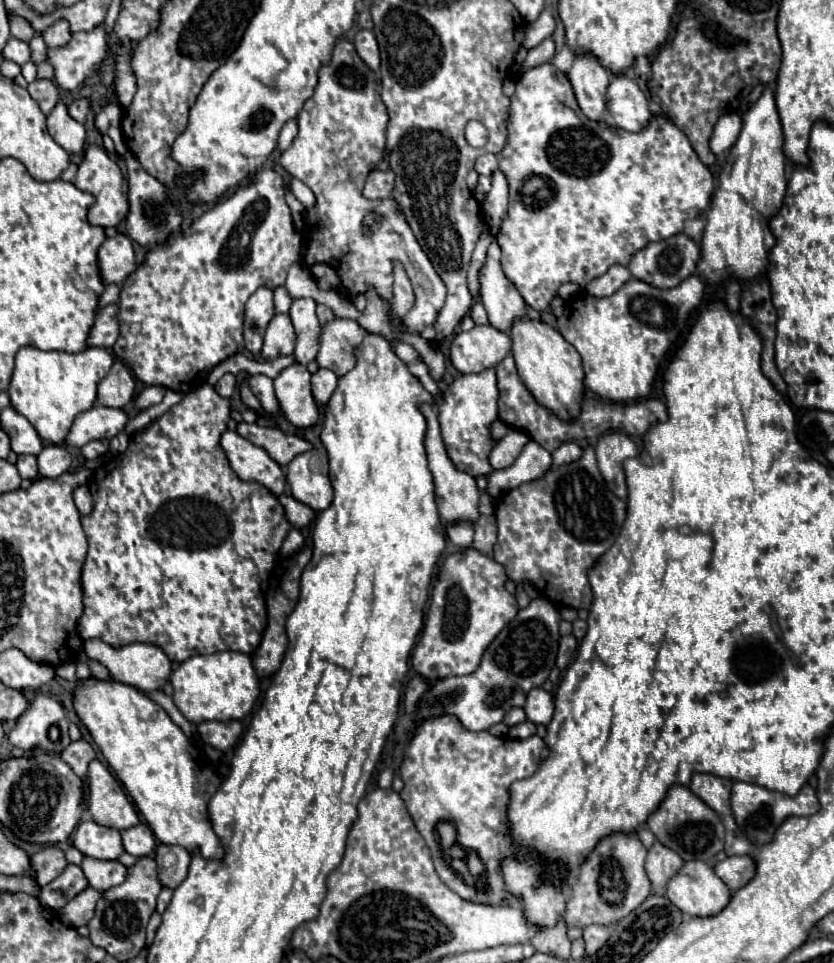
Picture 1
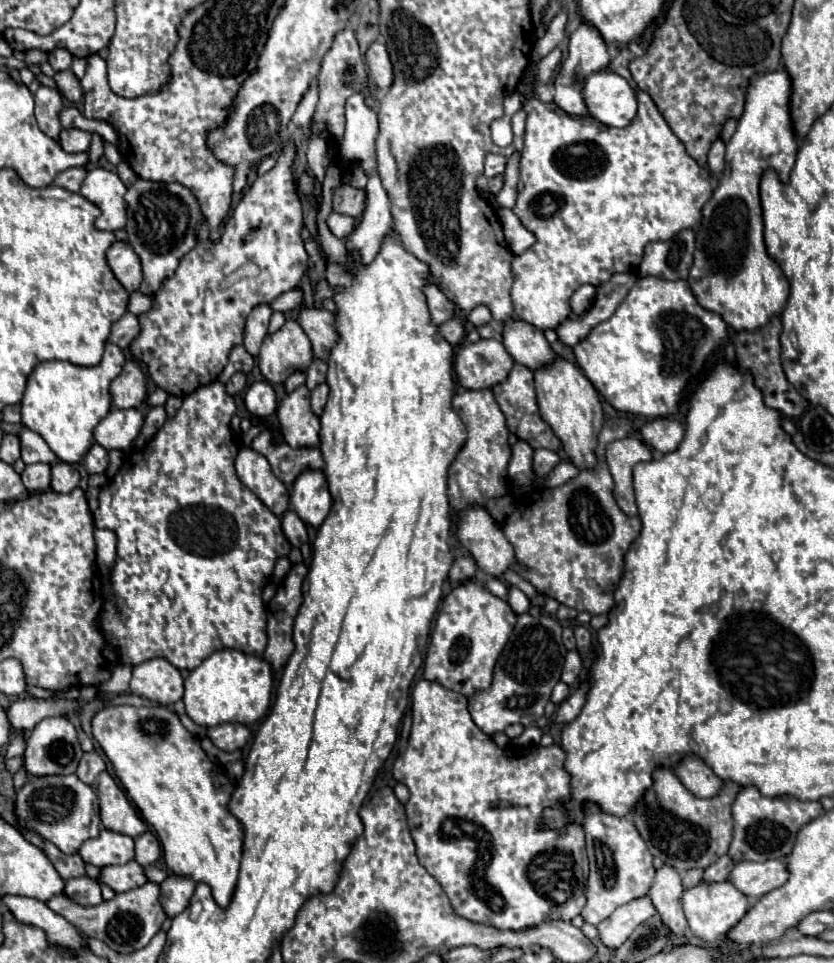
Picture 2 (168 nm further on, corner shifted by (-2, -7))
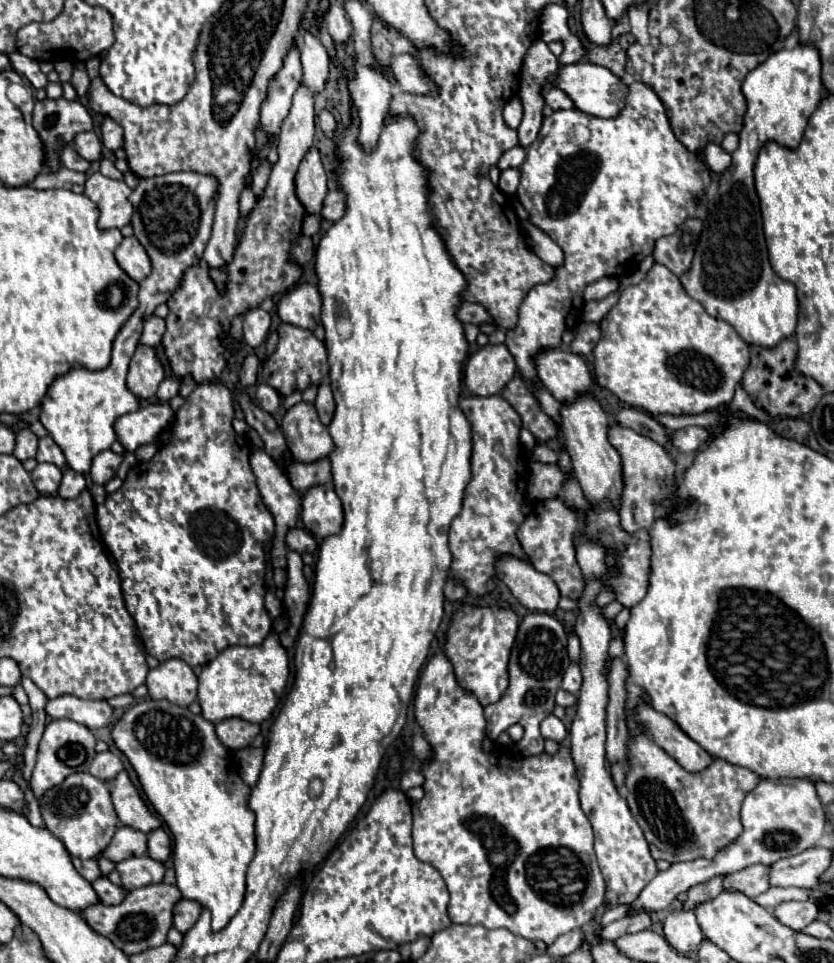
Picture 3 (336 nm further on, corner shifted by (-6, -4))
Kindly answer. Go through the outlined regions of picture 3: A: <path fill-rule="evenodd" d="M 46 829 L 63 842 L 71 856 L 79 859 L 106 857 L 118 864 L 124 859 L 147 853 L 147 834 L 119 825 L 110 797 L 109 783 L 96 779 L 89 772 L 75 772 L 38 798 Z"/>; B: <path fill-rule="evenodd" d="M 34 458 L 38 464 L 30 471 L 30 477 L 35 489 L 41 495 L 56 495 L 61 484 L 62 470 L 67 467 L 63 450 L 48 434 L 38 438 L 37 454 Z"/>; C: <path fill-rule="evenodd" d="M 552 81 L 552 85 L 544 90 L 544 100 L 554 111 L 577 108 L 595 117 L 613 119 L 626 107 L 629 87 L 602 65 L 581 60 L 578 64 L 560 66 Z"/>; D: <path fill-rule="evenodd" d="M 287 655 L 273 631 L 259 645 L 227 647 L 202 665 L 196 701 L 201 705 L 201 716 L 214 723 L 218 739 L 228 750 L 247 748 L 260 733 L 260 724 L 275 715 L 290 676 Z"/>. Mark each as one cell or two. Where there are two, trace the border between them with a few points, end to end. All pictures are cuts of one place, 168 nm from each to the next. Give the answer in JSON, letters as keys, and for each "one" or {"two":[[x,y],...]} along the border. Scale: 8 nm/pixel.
{"A":{"two":[[119,825],[100,853],[100,856]]},"B":{"two":[[38,462],[52,462],[62,469]]},"C":{"two":[[552,85],[561,89],[575,107]]},"D":{"two":[[214,724],[228,717],[243,718],[259,724]]}}

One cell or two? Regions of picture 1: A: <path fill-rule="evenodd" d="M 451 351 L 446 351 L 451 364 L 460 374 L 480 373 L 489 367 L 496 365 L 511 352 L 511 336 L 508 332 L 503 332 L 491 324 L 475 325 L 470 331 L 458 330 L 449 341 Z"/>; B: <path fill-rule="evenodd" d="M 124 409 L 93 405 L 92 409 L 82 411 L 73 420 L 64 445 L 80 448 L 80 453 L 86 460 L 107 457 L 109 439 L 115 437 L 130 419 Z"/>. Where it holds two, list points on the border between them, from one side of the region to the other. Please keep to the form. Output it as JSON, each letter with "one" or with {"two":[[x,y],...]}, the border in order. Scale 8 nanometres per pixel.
{"A":"one","B":{"two":[[108,440],[106,438],[96,438],[89,440],[79,447]]}}

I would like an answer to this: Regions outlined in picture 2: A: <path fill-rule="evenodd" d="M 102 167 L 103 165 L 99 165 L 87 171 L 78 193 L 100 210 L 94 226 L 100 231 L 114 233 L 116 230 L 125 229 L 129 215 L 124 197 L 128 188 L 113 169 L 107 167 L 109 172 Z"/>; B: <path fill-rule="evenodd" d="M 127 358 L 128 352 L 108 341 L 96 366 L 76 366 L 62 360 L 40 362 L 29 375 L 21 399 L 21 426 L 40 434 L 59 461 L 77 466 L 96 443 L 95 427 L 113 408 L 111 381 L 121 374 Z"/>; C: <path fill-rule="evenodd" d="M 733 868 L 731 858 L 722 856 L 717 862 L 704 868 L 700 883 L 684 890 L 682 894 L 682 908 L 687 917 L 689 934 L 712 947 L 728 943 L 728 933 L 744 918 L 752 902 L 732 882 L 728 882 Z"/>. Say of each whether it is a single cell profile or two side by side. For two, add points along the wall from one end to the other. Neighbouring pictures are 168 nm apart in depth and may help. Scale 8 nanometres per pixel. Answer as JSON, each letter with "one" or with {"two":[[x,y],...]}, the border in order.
{"A":"one","B":"one","C":{"two":[[727,881],[713,882],[700,882]]}}

